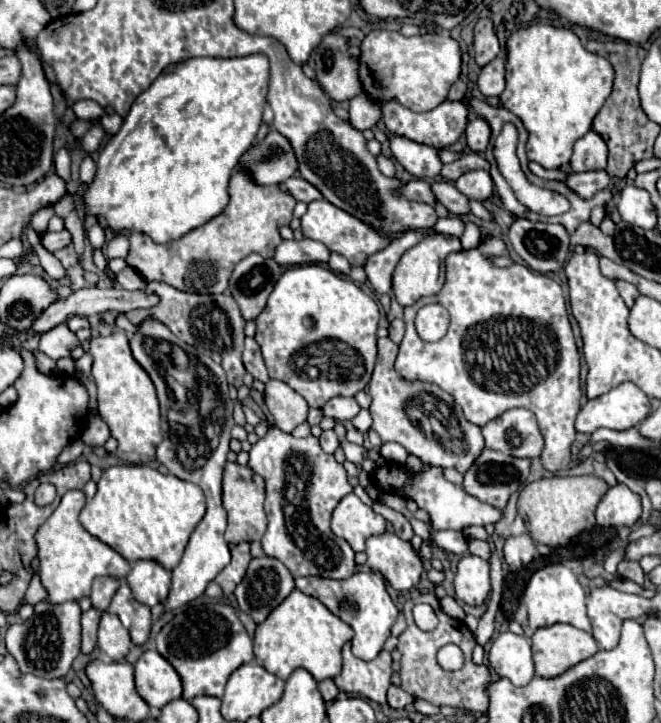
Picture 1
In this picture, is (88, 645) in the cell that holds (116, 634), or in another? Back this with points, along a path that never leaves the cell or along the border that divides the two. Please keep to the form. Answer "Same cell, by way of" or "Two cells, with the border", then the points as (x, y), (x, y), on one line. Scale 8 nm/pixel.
Two cells, with the border (96, 647), (99, 622), (100, 619), (103, 617), (104, 611)

